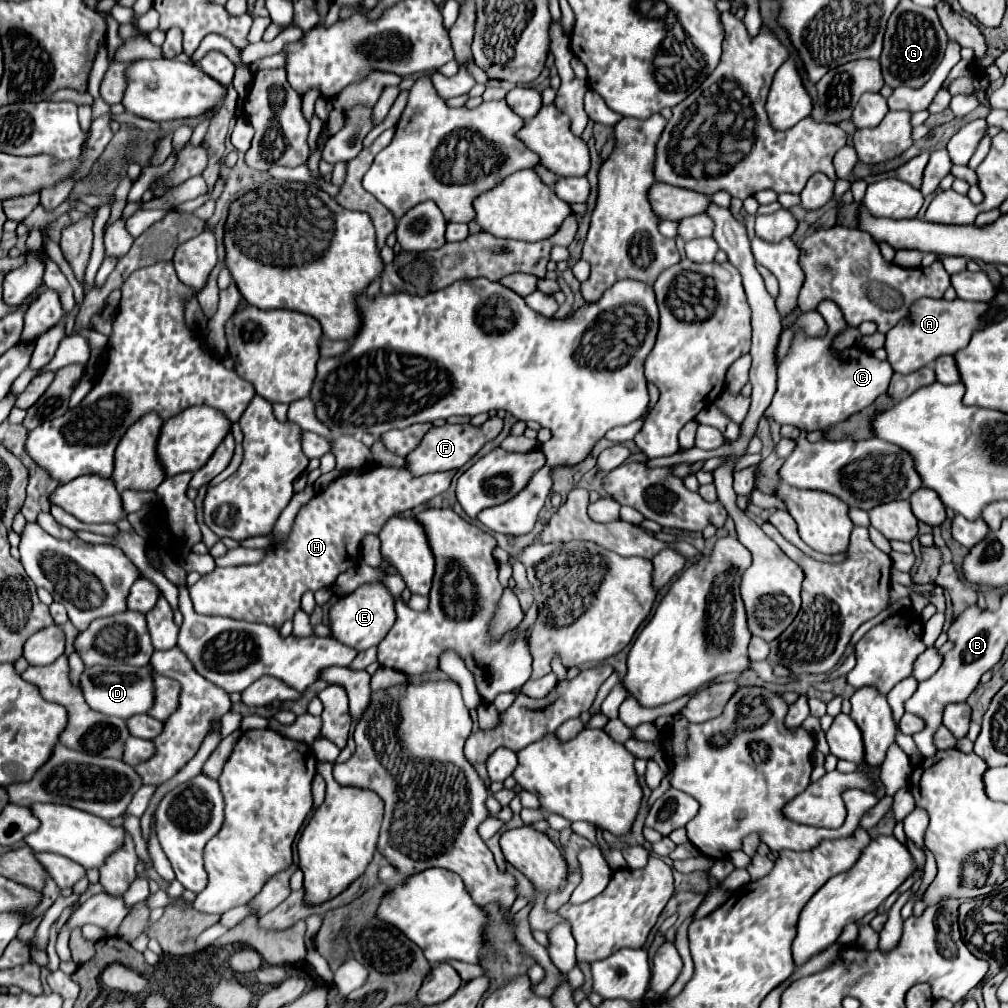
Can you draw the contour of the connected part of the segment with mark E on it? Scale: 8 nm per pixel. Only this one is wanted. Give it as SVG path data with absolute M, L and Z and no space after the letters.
M363 585L357 591L339 597L337 603L329 609L329 629L331 637L347 647L353 647L355 651L367 651L369 647L375 647L381 643L381 639L389 633L389 629L395 623L395 609L393 609L393 597L385 587L379 585Z

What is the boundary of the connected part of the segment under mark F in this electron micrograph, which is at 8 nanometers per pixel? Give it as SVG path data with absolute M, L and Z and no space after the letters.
M489 417L481 427L473 427L473 425L443 425L443 427L431 427L425 433L425 439L421 439L421 443L405 457L405 467L409 473L421 477L421 475L429 475L429 473L437 473L437 471L447 471L447 469L459 469L463 467L487 441L495 439L503 429L503 419Z

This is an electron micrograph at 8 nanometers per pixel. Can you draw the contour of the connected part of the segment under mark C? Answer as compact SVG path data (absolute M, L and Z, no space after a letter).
M821 301L817 311L829 325L827 335L819 339L793 339L789 355L777 369L777 393L769 405L769 411L765 411L765 419L773 419L779 425L793 425L805 433L833 427L873 405L875 399L887 391L889 379L893 375L887 361L875 359L859 345L847 347L843 351L833 347L833 339L849 327L845 325L841 309L833 301Z

